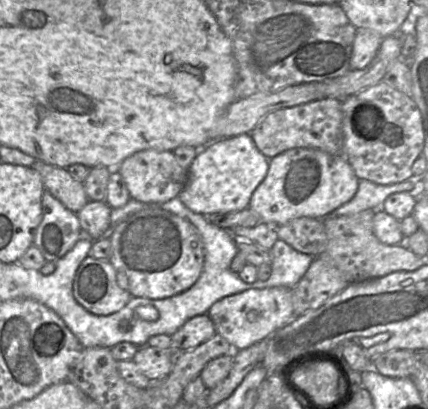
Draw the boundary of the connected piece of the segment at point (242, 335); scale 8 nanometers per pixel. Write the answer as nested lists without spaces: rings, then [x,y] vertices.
[[[287,287],[248,289],[216,301],[209,308],[207,315],[213,321],[216,333],[225,338],[233,350],[245,349],[292,321],[294,309],[291,289]]]

